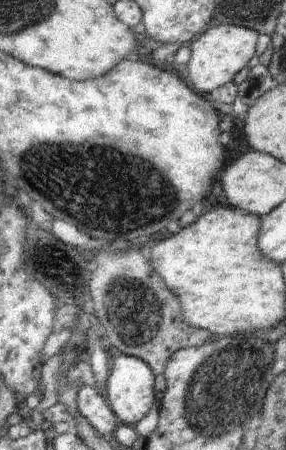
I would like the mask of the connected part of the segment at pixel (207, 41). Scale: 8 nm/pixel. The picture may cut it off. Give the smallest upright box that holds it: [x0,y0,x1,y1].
[187,23,259,96]

